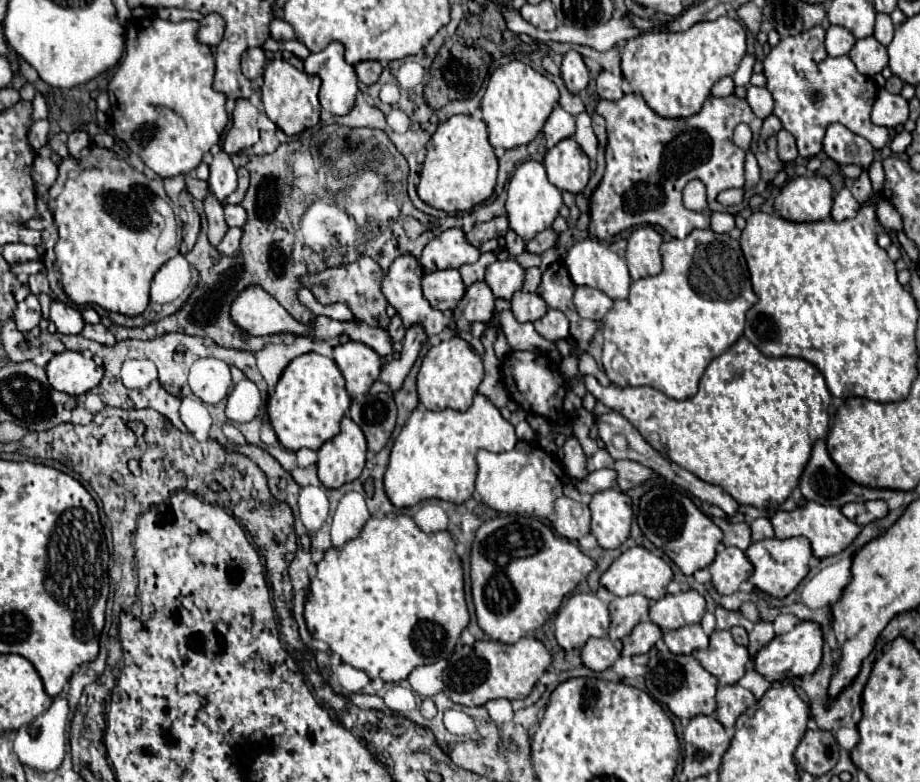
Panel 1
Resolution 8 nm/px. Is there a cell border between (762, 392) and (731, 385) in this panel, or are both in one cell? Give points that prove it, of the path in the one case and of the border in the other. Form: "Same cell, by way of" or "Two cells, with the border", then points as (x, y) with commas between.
Same cell, by way of (746, 392)

